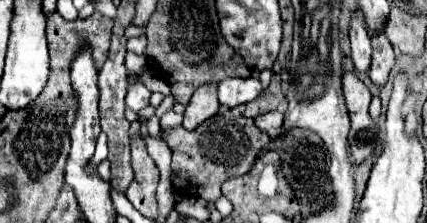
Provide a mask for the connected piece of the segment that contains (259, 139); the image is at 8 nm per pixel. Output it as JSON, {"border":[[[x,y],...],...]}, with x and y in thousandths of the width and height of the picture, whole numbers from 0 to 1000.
{"border":[[[518,489],[504,525],[471,552],[461,578],[438,587],[429,570],[377,596],[405,677],[405,839],[424,874],[457,874],[480,901],[508,901],[518,883],[522,812],[541,794],[574,785],[602,686],[625,650],[630,605],[607,587],[593,534],[569,516],[546,516],[536,489]]]}

